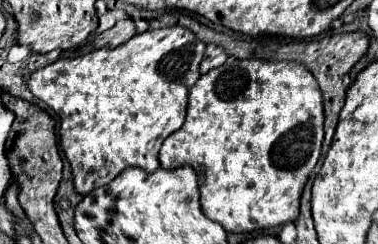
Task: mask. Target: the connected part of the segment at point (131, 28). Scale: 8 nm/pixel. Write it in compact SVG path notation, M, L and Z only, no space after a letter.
M123 19L123 21L117 21L109 31L99 33L93 39L93 45L97 49L101 49L101 47L119 47L127 39L131 39L133 35L135 35L135 23L133 23L133 19Z

